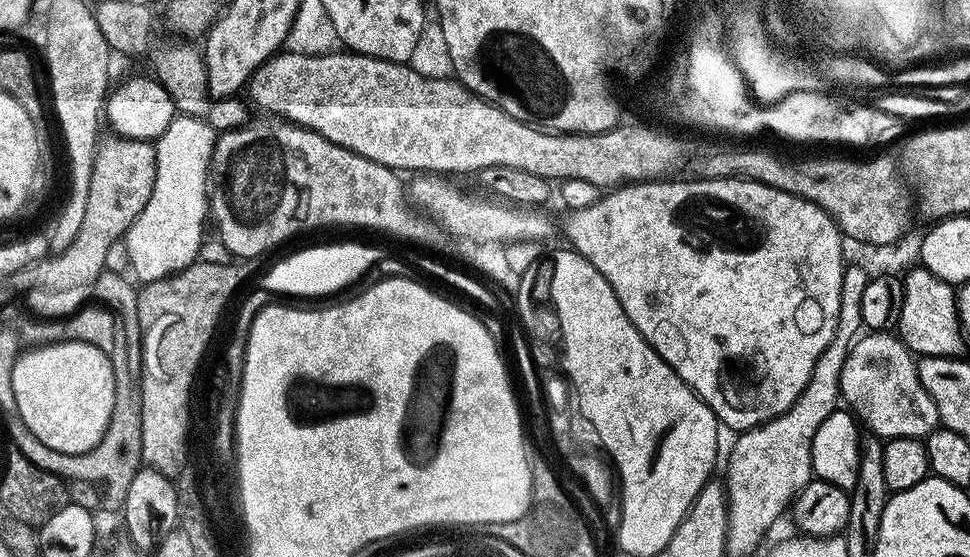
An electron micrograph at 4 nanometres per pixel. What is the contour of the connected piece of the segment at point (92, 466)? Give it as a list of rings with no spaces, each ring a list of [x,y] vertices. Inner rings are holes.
[[[120,336],[109,352],[109,360],[115,372],[115,404],[111,412],[111,420],[107,424],[104,436],[98,446],[82,455],[66,454],[51,450],[42,443],[26,425],[14,420],[10,426],[11,443],[38,469],[48,471],[61,479],[71,482],[90,481],[100,487],[101,509],[119,513],[125,504],[130,482],[142,466],[142,422],[140,399],[136,389],[136,380],[128,375],[124,342]]]

